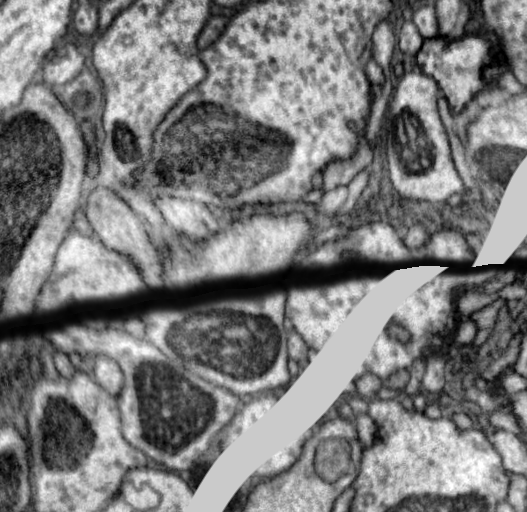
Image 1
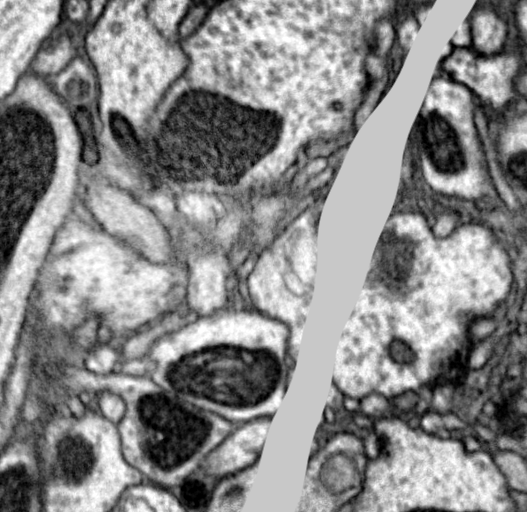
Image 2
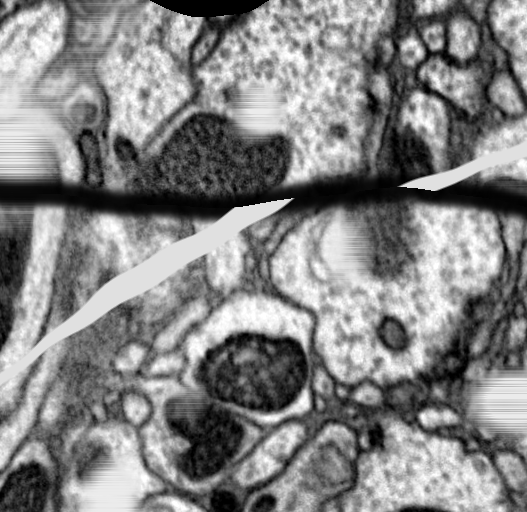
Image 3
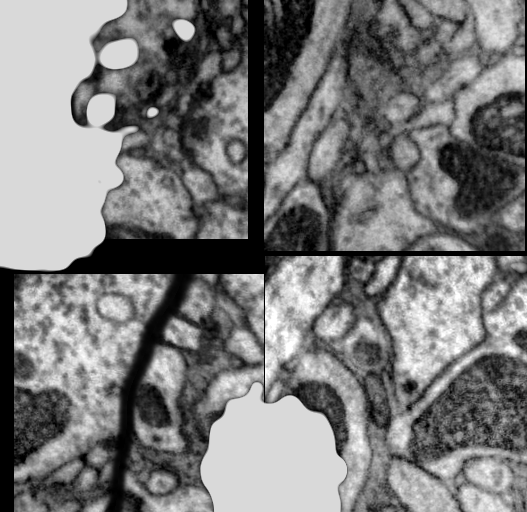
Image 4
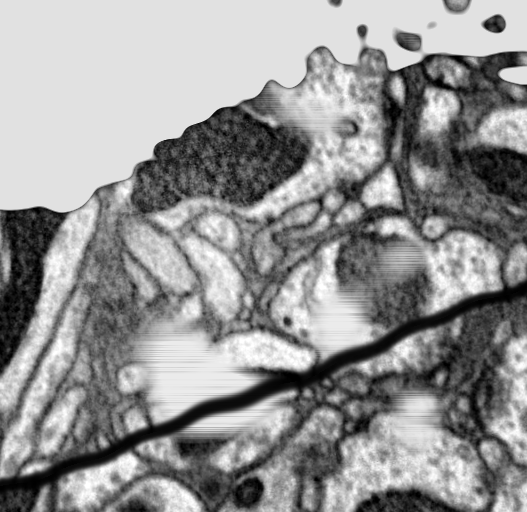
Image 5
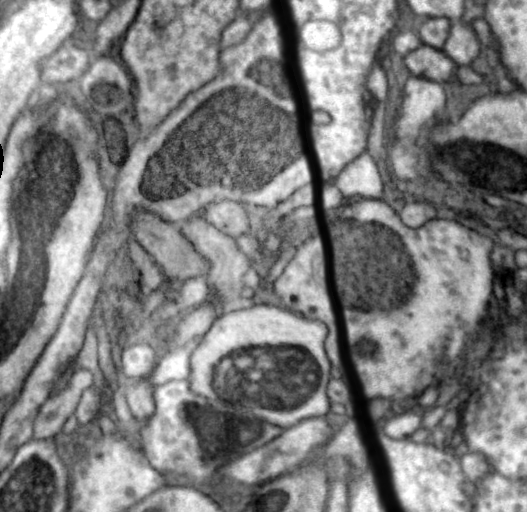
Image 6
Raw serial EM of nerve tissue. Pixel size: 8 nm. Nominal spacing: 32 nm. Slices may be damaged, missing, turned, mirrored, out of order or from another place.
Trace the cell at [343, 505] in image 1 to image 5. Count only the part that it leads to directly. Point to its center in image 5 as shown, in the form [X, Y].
[310, 499]

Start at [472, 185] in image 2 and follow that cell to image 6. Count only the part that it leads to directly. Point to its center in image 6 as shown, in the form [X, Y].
[423, 98]

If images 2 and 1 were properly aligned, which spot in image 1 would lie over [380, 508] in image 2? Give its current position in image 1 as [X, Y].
[375, 495]

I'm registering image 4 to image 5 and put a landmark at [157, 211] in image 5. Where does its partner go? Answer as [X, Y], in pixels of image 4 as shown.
[430, 461]

